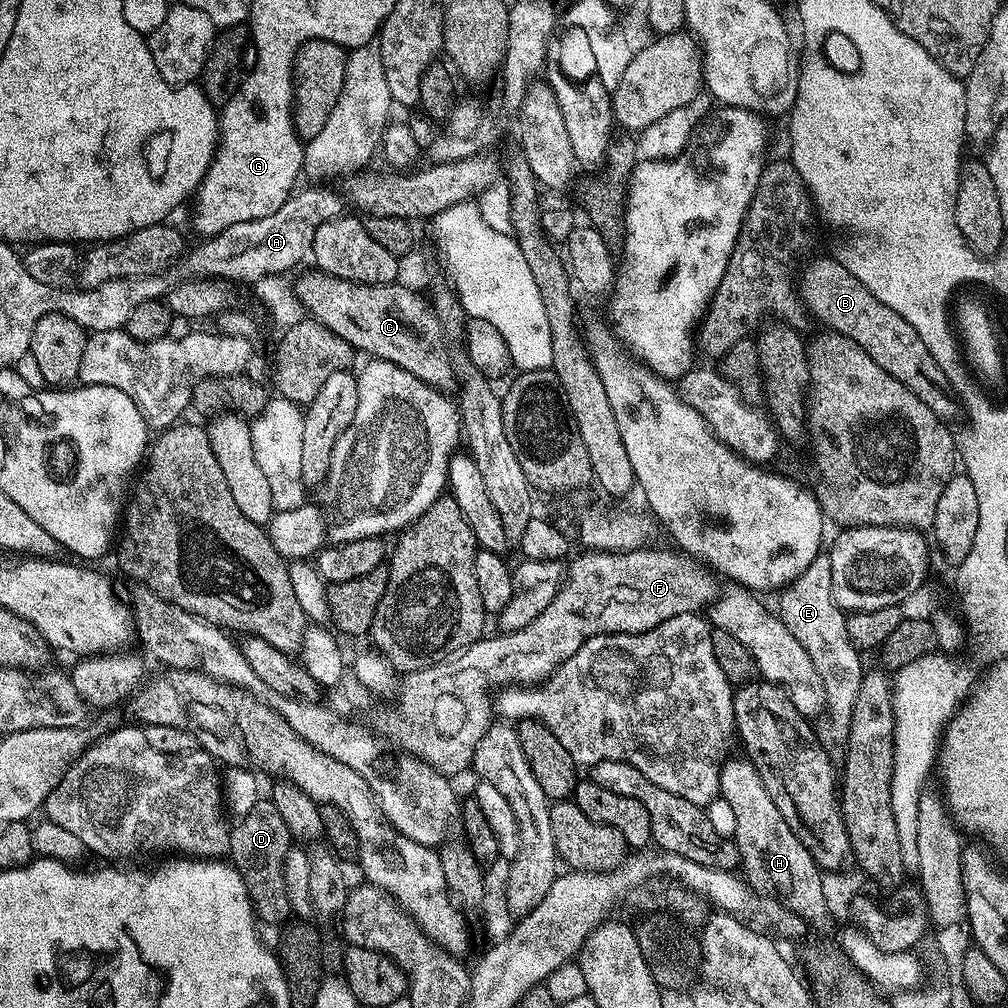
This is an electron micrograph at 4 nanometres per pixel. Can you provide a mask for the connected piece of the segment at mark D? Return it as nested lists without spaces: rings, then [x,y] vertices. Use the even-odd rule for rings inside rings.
[[[270,798],[257,800],[253,810],[239,817],[228,835],[228,856],[250,894],[257,919],[264,925],[281,927],[292,916],[284,880],[284,862],[294,844],[294,834]]]

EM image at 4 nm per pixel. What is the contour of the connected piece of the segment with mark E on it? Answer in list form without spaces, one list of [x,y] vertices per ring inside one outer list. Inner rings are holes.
[[[830,555],[816,556],[797,577],[779,589],[778,596],[780,621],[786,630],[790,630],[790,634],[794,634],[794,638],[798,638],[798,642],[802,642],[806,654],[810,654],[810,662],[814,662],[814,670],[818,670],[818,678],[822,678],[822,686],[826,690],[824,707],[828,724],[834,735],[847,737],[854,698],[858,696],[858,686],[866,668],[860,665],[861,653],[850,642],[850,634],[846,630],[846,613],[834,602]]]

